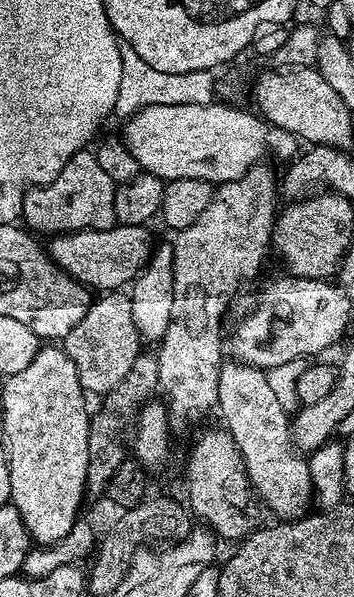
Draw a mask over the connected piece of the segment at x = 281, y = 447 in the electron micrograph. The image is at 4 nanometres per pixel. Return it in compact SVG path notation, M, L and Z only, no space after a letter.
M227 361L220 372L216 410L222 413L221 425L231 434L242 454L257 497L258 494L262 497L263 504L275 514L275 519L292 522L311 513L314 481L309 461L299 453L290 437L291 415L276 400L268 380L267 371L258 370L246 362Z

